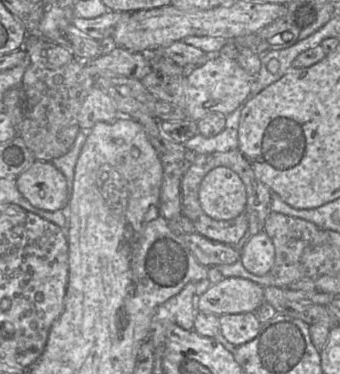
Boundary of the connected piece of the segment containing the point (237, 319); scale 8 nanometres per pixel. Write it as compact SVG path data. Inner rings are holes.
M254 312L220 315L221 334L236 346L253 340L260 328L261 322Z

